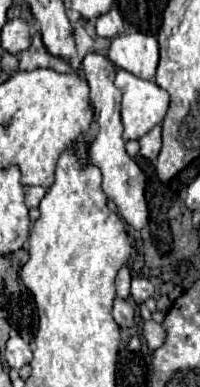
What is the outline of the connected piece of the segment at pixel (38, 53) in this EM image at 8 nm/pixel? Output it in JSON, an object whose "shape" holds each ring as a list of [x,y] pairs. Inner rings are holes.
{"shape":[[[40,32],[32,36],[32,46],[20,54],[20,70],[36,70],[36,68],[50,68],[56,72],[70,72],[70,66],[64,60],[50,56],[40,40]]]}

